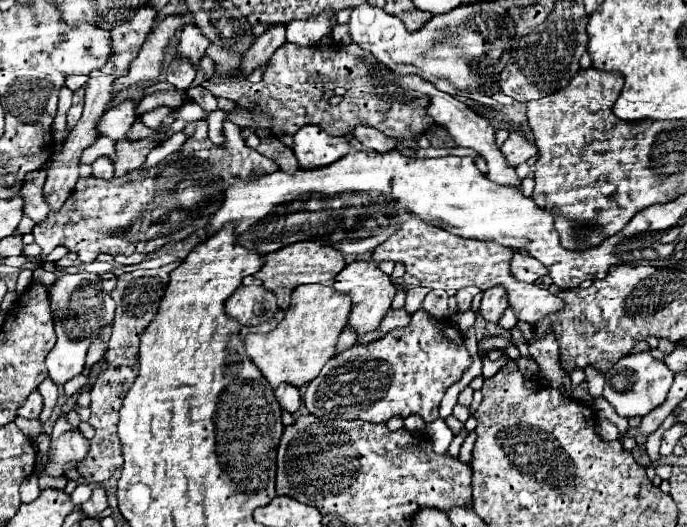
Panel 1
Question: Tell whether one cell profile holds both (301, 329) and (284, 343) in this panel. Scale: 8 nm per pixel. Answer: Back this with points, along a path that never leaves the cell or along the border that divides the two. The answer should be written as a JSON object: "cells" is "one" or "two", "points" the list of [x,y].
{"cells":"one","points":[[294,338]]}

